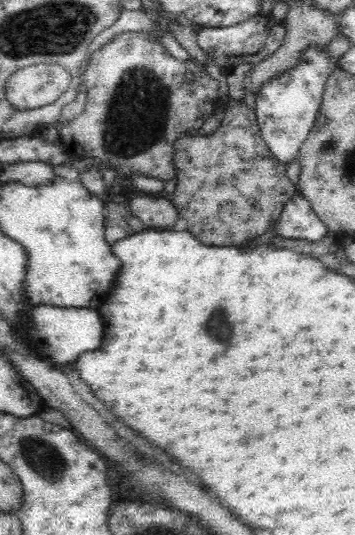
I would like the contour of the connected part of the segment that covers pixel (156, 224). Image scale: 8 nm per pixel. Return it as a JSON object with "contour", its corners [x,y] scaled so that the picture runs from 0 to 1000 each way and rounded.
{"contour":[[[389,366],[363,378],[363,389],[377,404],[414,428],[473,428],[490,424],[510,406],[479,372]]]}

